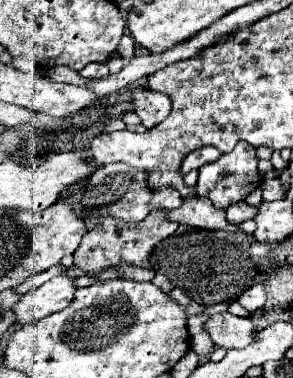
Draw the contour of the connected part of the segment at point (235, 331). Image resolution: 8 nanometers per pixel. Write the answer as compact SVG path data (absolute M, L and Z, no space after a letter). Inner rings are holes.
M230 312L214 314L206 322L206 328L208 328L214 344L222 346L222 348L244 348L244 346L252 344L256 338L256 328L254 328L252 320L232 316Z

